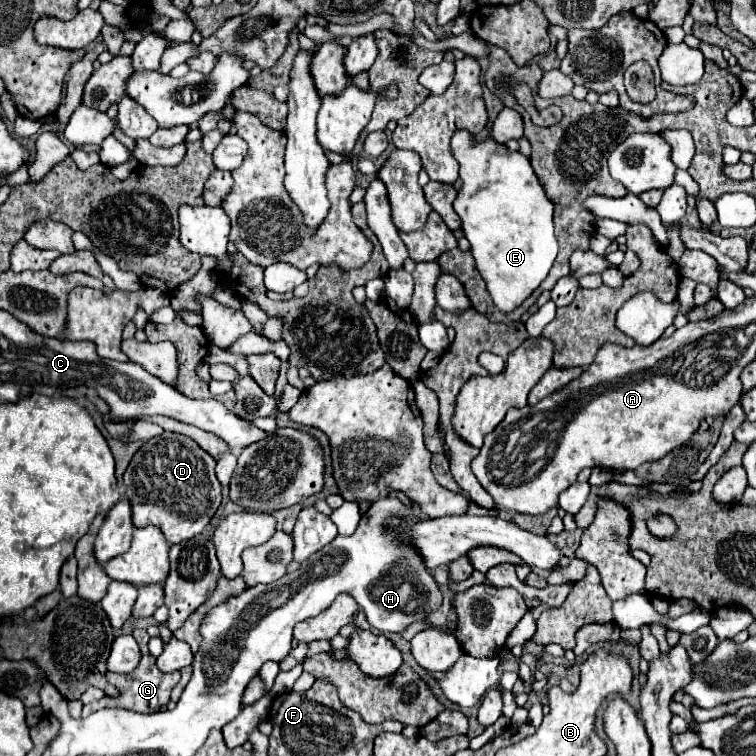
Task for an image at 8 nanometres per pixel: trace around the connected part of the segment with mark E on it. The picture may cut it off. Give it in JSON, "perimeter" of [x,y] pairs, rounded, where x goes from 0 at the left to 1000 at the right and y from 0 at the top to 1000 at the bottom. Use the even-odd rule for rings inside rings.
{"perimeter":[[[616,172],[601,177],[598,198],[601,209],[608,214],[611,246],[601,265],[601,278],[611,291],[608,302],[622,320],[630,357],[640,368],[653,402],[664,413],[677,413],[717,376],[738,336],[738,320],[730,299],[733,270],[722,262],[720,249],[712,243],[701,212],[688,201],[672,201],[669,193],[653,185],[640,185],[638,190],[627,190],[624,177],[616,177]]]}

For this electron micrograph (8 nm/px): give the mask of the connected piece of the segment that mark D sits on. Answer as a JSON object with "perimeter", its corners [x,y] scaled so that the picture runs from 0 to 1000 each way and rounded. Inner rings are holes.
{"perimeter":[[[217,571],[185,590],[164,624],[167,659],[175,672],[175,693],[180,698],[206,696],[222,714],[235,720],[265,706],[291,669],[291,638],[283,627],[286,608],[265,595],[254,579]]]}

